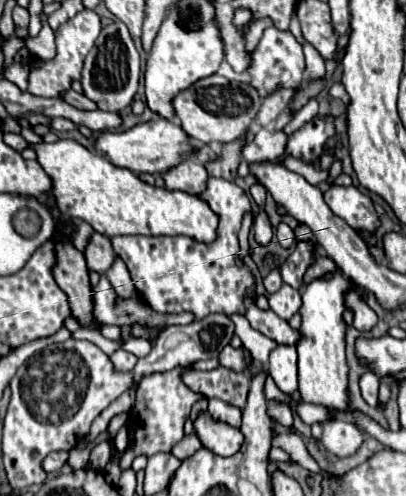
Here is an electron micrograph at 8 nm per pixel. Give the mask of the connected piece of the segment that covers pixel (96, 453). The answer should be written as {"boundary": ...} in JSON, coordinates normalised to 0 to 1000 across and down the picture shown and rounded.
{"boundary":[[[251,887],[251,891],[241,891],[241,895],[222,907],[217,940],[232,944],[232,948],[251,948],[266,927],[271,927],[271,899],[266,899],[261,887]]]}

